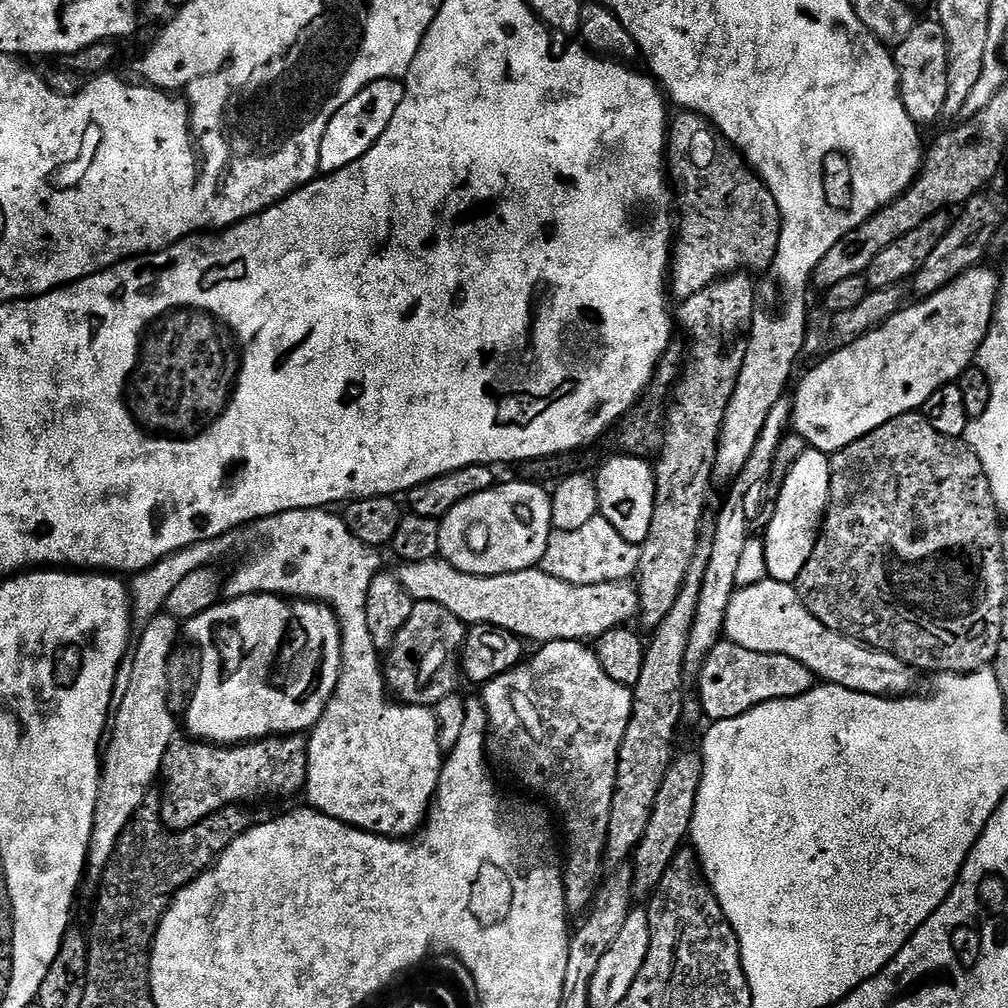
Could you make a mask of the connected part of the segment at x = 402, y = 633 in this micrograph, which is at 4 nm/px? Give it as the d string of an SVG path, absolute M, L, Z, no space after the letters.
M426 600L415 601L410 610L410 618L406 618L406 626L402 626L402 630L398 630L398 638L394 638L391 648L386 653L386 680L390 685L391 695L401 704L413 704L423 708L432 708L438 702L442 702L442 698L453 695L457 691L456 683L462 680L462 653L464 651L465 635L466 625L454 614L450 614L450 610L446 610L446 606L440 606L438 602Z

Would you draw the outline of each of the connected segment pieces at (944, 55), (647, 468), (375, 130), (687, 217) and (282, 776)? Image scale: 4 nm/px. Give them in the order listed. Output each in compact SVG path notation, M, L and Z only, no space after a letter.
M921 19L902 38L902 42L895 45L894 55L896 57L896 67L900 73L900 97L910 114L910 118L918 126L932 124L936 119L944 116L944 107L946 106L946 94L948 93L948 43L946 42L946 30L942 30L939 19L932 20Z
M612 454L612 457L594 476L597 488L599 511L608 519L610 526L622 534L631 544L641 545L650 534L656 509L656 473L647 459L639 456Z
M379 80L370 86L366 86L334 118L330 118L330 126L326 126L326 134L322 134L322 150L320 151L320 172L331 174L350 166L350 162L358 162L378 138L390 126L390 118L394 118L394 110L404 97L404 86L400 80Z
M677 111L671 117L668 129L666 168L678 193L679 203L680 200L684 203L684 217L681 220L679 217L678 220L678 231L674 236L674 255L670 261L670 292L675 299L677 296L677 301L683 302L698 294L698 290L706 290L706 286L710 286L715 280L739 273L741 269L760 274L772 265L780 250L778 202L756 169L745 160L744 154L715 124L696 112Z
M300 734L227 746L187 739L172 743L164 759L164 797L158 803L161 820L173 830L194 826L223 808L248 806L251 800L267 796L292 796L303 789L308 777L308 741Z

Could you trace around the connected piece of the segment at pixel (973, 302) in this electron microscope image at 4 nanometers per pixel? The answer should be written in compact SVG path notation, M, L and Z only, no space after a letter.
M977 266L968 272L964 272L942 290L938 290L932 296L925 296L919 302L916 302L920 304L909 303L907 306L901 308L898 314L894 314L894 318L890 318L890 322L886 322L882 326L878 326L878 330L874 330L870 334L858 338L858 342L837 347L835 349L837 352L830 353L821 364L814 365L812 370L805 374L804 382L797 386L796 396L794 395L791 427L808 443L809 449L825 454L841 452L846 446L858 442L858 438L862 438L866 434L878 430L878 426L882 426L886 422L890 422L907 412L923 409L924 403L930 398L930 394L934 394L934 390L938 390L947 384L957 383L961 374L967 368L973 367L974 361L979 357L980 347L986 338L988 327L992 324L992 316L996 312L996 299L1000 293L1000 278L997 269L995 267L993 269L984 267Z

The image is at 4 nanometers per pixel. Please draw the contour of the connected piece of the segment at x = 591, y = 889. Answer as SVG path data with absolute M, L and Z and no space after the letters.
M550 640L539 645L536 653L529 655L527 659L511 668L506 674L488 681L482 688L484 708L488 711L488 726L491 732L490 740L494 745L500 744L500 756L508 763L508 768L529 788L532 792L545 792L550 803L556 807L558 815L564 819L564 836L568 839L568 860L563 861L564 889L566 890L566 902L569 913L587 913L596 899L597 889L600 888L602 877L606 869L606 853L608 851L608 831L610 830L610 808L614 806L614 786L618 774L618 754L622 750L622 738L626 734L626 726L630 722L632 713L632 689L614 682L610 674L598 662L595 651L587 643L579 640Z

